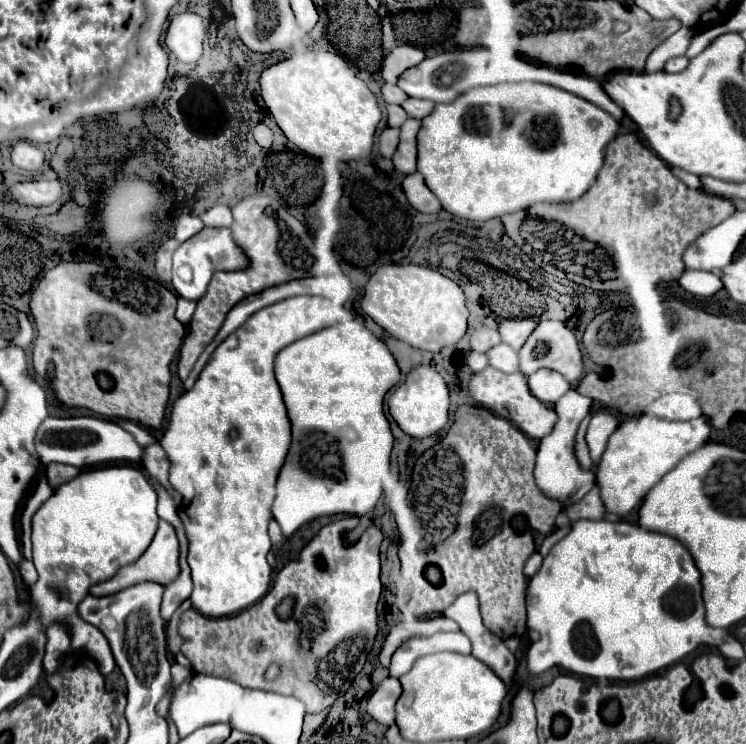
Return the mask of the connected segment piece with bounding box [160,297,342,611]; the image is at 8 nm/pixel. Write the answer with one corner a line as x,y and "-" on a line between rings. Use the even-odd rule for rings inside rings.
292,297
260,309
212,353
196,385
182,393
172,405
166,431
160,439
170,461
168,483
182,495
180,517
192,541
192,551
210,551
210,557
234,557
234,601
238,603
234,611
260,601
268,593
272,575
266,561
270,551
268,523
274,519
270,507
276,495
278,473
292,445
292,423
274,377
274,359
286,345
338,323
340,313
342,311
324,297
-
232,429
238,429
236,439
230,439

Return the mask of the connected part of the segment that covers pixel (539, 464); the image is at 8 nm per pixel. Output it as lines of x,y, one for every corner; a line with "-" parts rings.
570,389
564,397
560,397
554,405
554,411
558,415
558,421
552,429
552,433
548,437
544,437
540,441
540,447
538,447
538,455
536,455
536,469
534,469
534,477
536,477
536,485
548,495
548,497
554,497
554,499
560,499
564,507
572,505
572,503
578,503
594,485
594,473
586,471
586,469
580,469
582,465
578,463
576,459
576,449
574,449
574,443
576,443
576,431
578,431
578,425
580,421
590,413
590,405
592,405
592,399
580,395
576,389

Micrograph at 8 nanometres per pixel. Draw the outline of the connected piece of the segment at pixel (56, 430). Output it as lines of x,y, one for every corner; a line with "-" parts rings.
46,417
36,433
36,453
42,465
66,463
74,467
86,467
94,463
114,463
130,461
138,463
142,457
142,447
134,441
130,433
118,427
114,421
98,417

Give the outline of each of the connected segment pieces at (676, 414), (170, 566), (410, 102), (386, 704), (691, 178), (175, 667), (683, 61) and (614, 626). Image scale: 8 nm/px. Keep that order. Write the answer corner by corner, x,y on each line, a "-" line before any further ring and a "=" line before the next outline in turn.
670,393
670,395
658,397
654,403
650,403
644,409
644,413
654,415
658,419
668,419
668,421
688,421
704,415
698,400
684,393
=
160,521
160,527
150,543
150,547
146,549
146,553
132,565
128,565
126,569
120,569
120,573
116,573
112,579
108,581
102,581
98,585
92,587
90,593
102,597
102,595
112,595
116,591
122,591
126,587
132,587
132,585
138,585
138,583
160,583
162,587
166,587
168,583
172,583
176,577
180,575
180,563
178,563
178,537
176,537
176,531
174,527
168,523
168,521
=
406,99
402,103
408,117
414,117
414,119
424,119
428,113
432,113
434,105
436,105
434,101
426,101
426,99
=
384,679
368,697
368,713
382,725
394,725
396,721
396,701
402,695
402,685
398,679
=
670,167
670,169
672,169
672,173
674,173
680,181
684,181
688,187
692,187
692,189
700,189
700,179
698,179
696,175
686,173
686,171
680,169
680,167
=
174,663
171,666
171,675
172,675
172,686
176,687
190,675
190,671
186,669
184,666
178,663
=
674,57
674,59
668,59
668,61
666,61
664,71
666,71
666,73
680,73
686,65
688,65
688,59
686,59
686,57
=
574,521
570,533
550,549
542,569
530,579
526,609
528,631
540,633
536,643
526,633
528,671
532,675
540,675
554,665
566,665
564,659
570,659
570,671
576,675
632,681
680,661
698,645
716,647
728,635
728,631
712,629
706,623
700,571
690,551
670,535
646,531
628,521

